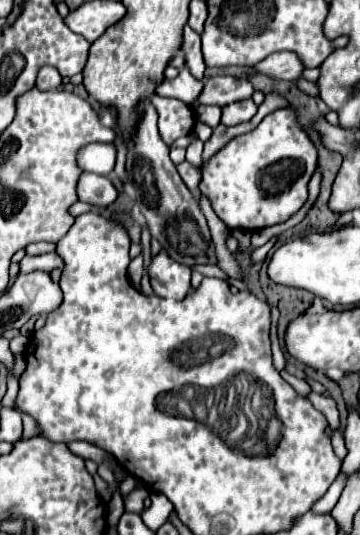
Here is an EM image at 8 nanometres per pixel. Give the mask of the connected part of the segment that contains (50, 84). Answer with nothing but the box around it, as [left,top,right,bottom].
[36,66,62,90]

